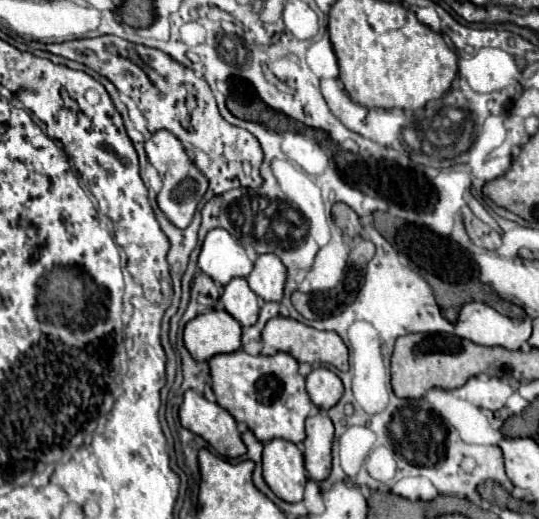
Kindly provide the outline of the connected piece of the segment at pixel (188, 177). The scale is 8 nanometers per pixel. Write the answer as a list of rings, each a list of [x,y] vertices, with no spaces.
[[[157,130],[155,134],[151,134],[151,138],[145,142],[145,152],[149,162],[157,168],[157,172],[163,178],[163,188],[157,196],[159,208],[165,212],[165,216],[177,226],[177,228],[185,228],[189,226],[199,200],[203,198],[209,180],[205,178],[205,174],[195,166],[195,162],[189,158],[183,142],[175,136],[169,134],[169,130]]]

